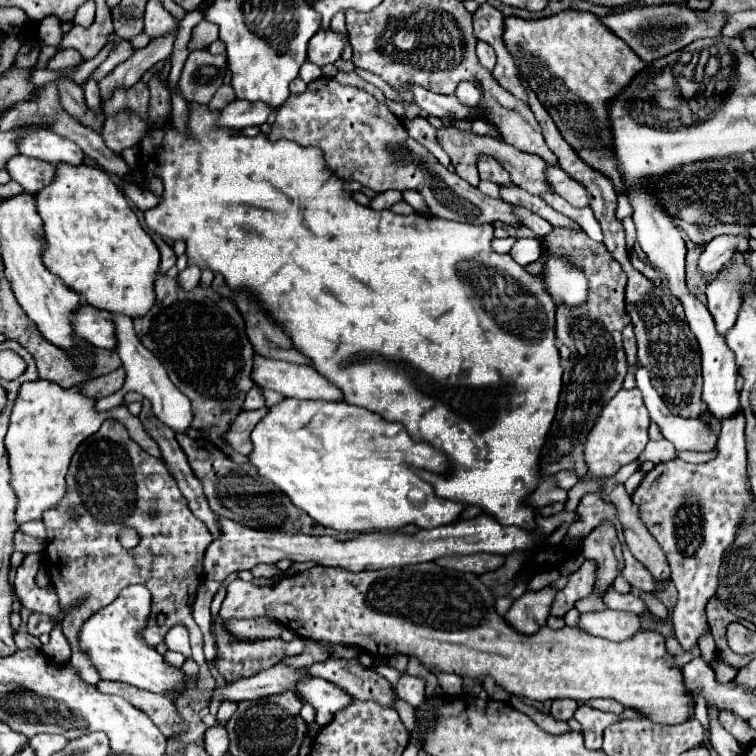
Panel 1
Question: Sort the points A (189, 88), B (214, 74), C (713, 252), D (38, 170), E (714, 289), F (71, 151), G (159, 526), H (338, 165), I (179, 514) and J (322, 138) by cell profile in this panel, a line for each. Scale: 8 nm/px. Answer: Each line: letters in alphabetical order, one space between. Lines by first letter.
A B
C
D
E
F
G I
H J

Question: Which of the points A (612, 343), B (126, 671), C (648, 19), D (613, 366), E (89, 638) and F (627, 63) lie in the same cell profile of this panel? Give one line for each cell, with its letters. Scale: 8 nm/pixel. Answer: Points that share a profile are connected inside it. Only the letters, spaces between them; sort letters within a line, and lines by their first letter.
A D
B E
C
F

